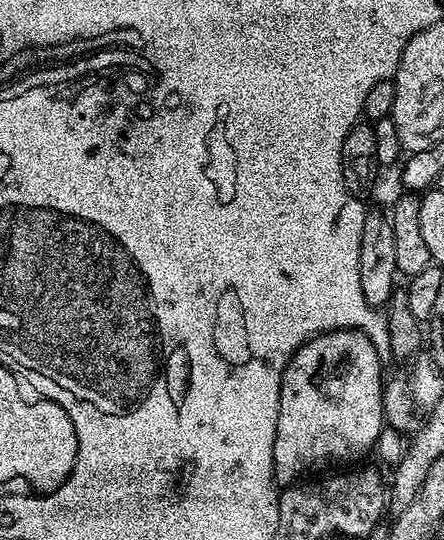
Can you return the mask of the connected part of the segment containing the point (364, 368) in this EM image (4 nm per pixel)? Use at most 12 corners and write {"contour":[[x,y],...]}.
{"contour":[[324,331],[289,360],[273,479],[357,460],[385,424],[372,335]]}

